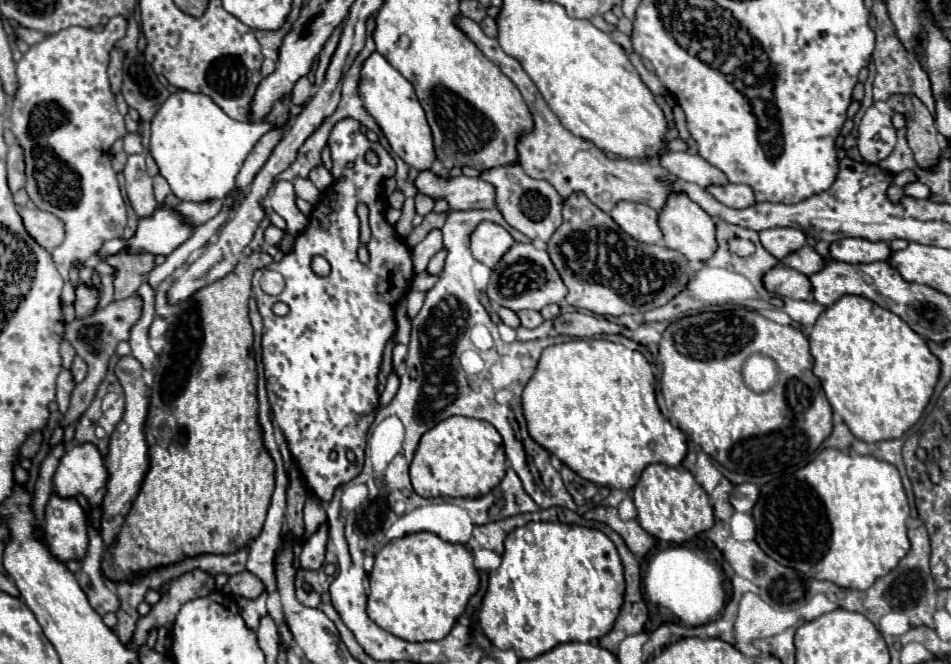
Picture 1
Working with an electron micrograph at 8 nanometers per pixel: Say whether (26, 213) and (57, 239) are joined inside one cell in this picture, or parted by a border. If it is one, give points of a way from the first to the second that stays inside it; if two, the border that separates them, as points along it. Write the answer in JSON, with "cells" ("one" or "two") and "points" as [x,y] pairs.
{"cells":"one","points":[[44,224]]}

